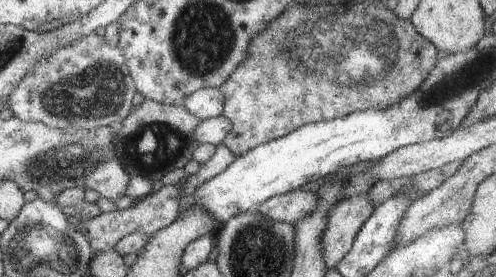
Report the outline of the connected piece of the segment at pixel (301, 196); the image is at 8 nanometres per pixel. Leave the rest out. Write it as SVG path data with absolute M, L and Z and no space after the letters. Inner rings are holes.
M292 190L262 202L257 208L257 214L266 219L294 225L317 208L319 197L318 192Z

